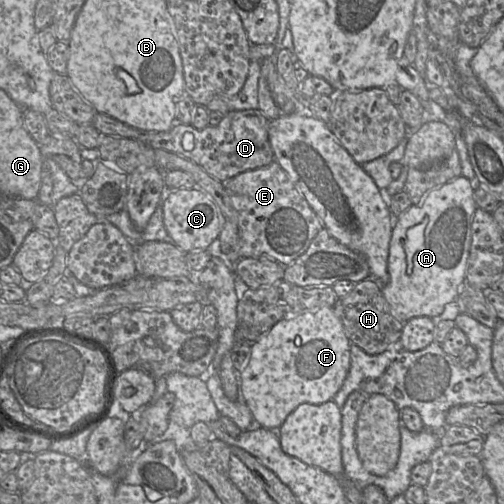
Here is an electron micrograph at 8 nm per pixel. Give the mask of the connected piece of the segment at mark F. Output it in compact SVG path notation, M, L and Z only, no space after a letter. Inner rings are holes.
M323 306L278 321L266 334L252 343L249 362L240 373L242 394L254 420L262 428L280 428L286 417L300 404L322 404L332 400L350 368L350 344L333 307Z

